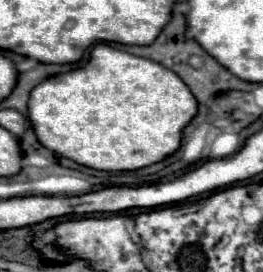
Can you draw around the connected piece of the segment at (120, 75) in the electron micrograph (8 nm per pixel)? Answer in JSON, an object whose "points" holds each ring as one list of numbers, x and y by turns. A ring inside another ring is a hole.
{"points":[[106,42,94,45,87,64,43,80,29,94,29,122,43,146,77,164,111,172,139,170,171,156,181,144,183,128,195,114,195,96,173,70]]}

